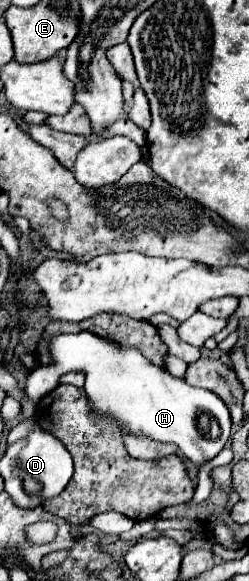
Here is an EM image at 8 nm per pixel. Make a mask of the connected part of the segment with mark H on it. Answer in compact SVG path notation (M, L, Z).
M93 333L57 335L49 341L49 345L51 345L51 357L53 357L51 365L39 365L37 369L33 369L25 381L25 387L23 387L25 395L33 403L37 403L49 391L53 391L59 385L61 375L65 375L69 371L85 371L85 375L87 375L85 393L87 393L89 405L97 417L113 417L121 429L127 427L129 431L143 433L151 439L157 439L163 443L175 443L183 451L183 455L197 467L203 467L211 459L215 459L219 455L219 451L225 447L225 443L229 441L231 417L229 417L223 401L219 401L219 397L215 397L213 393L207 393L205 389L195 389L195 387L187 385L185 381L171 377L169 371L151 365L151 361L147 361L137 349L123 351L119 345L113 345L111 341L103 341L103 339L95 337Z

